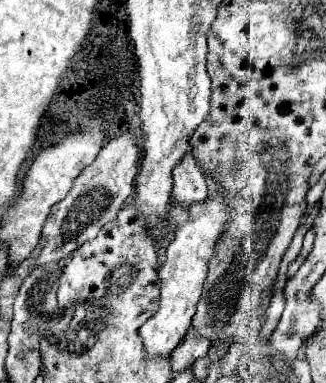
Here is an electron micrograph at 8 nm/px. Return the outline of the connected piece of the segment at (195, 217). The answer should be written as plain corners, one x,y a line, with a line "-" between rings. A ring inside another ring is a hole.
218,186
210,190
206,200
190,206
190,220
176,230
174,240
166,248
166,264
160,268
160,310
140,328
148,356
168,356
190,328
192,316
196,314
196,304
208,278
208,264
216,256
216,244
224,236
228,220
232,220
228,192

